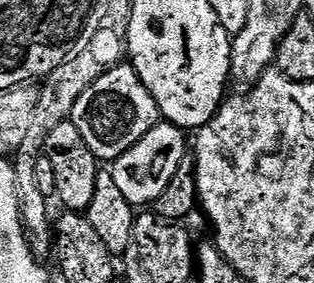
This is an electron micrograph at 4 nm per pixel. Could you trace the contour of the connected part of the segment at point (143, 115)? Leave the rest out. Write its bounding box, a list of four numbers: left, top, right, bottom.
[72,64,159,160]

